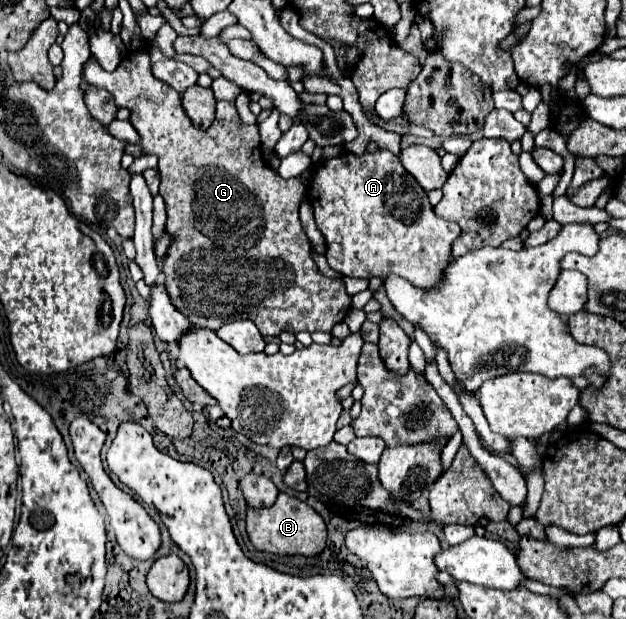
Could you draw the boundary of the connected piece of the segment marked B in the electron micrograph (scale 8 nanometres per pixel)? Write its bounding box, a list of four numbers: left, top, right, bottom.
[246,493,326,557]

